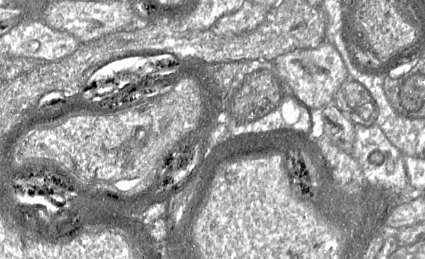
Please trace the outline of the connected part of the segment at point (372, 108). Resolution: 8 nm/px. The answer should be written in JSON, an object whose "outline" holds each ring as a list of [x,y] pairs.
{"outline":[[[348,78],[334,95],[333,103],[355,125],[369,127],[375,123],[377,108],[368,90]]]}

